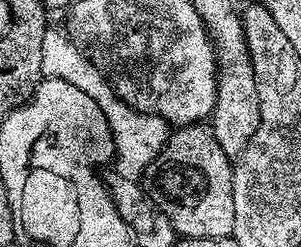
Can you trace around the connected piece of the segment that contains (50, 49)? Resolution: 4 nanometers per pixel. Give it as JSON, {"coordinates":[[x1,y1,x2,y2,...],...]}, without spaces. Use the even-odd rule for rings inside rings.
{"coordinates":[[47,29,47,30,43,33,42,76,44,76,44,78,47,78,47,79,58,79,59,81,67,81,67,82,70,83,71,85,75,85,75,86,78,87,79,89,83,89,83,93,87,93,87,97,91,97,93,100,95,100,95,102,96,102,97,104,100,105,100,107,101,107,101,112,104,113,104,115,105,115,105,120,109,122,109,131,110,131,110,133,112,133,112,135,113,135,113,150,114,150,114,152,115,152,115,159,116,159,116,160,125,159,125,163,141,163,141,168,143,168,143,170,144,170,145,172,148,172,148,171,150,170,150,168,152,168,154,161,157,160,157,154,160,153,161,150,163,150,163,148,165,147,165,143,166,143,167,140,169,139,169,136,170,136,170,134,171,134,170,124,166,123,164,119,160,119,160,117,158,117,158,115,154,115,154,114,152,114,152,113,144,113,143,111,139,110,138,108,136,108,136,107,134,107,134,106,132,106,132,105,126,103,125,100,124,100,124,98,121,98,121,97,118,95,118,92,117,92,116,90,114,90,114,88,113,88,113,91,114,91,114,92,113,92,112,89,109,88,109,83,108,83,108,81,105,80,103,76,101,76,100,71,99,71,97,68,95,68,95,67,89,67,89,61,88,61,88,59,85,57,86,52,85,52,84,50,82,50,82,48,81,48,80,46,78,46,78,44,77,44,76,42,74,42,74,40,73,40,72,38,70,38,70,36,69,36,68,34,66,34,66,35,67,35,67,36,65,36,64,33,61,32,61,31,53,31,53,29],[132,122,133,122,133,123,141,123,141,124,139,124,138,127,137,127,137,132,129,131,129,130,131,130,132,127,133,127,133,123,132,123]]}

